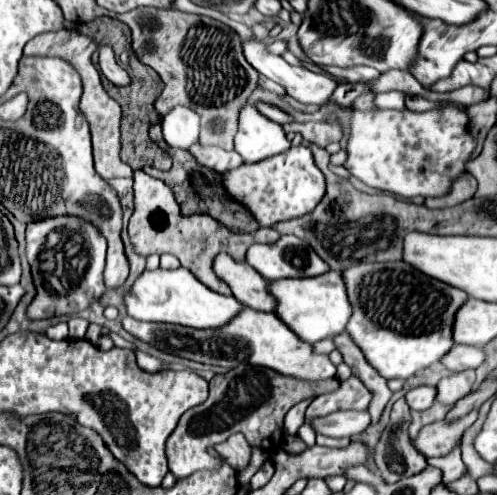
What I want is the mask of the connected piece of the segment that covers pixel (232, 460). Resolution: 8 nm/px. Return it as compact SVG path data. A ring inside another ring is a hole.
M234 433L232 437L228 437L224 443L218 443L216 447L218 455L234 469L234 471L242 471L244 467L248 467L250 457L252 457L252 447L248 445L248 441L244 439L244 435Z

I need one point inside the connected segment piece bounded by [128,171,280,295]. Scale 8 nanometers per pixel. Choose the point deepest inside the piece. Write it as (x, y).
(156, 226)

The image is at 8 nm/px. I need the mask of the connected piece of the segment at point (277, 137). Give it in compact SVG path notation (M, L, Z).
M248 105L244 107L242 115L240 115L240 129L236 133L236 139L234 139L234 145L236 145L236 151L242 155L244 163L258 163L258 161L264 161L268 157L274 157L274 155L280 155L280 153L286 153L292 143L286 139L286 133L282 129L280 123L272 123L270 119L266 119L256 107Z

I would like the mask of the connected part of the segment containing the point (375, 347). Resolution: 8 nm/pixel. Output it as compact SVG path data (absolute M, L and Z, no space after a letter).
M406 261L358 263L344 271L344 279L348 283L348 297L352 297L354 307L352 319L348 321L348 333L364 351L368 363L372 363L380 375L386 375L386 379L408 379L442 361L442 357L454 347L454 319L458 309L468 301L468 295L464 291L424 275Z

